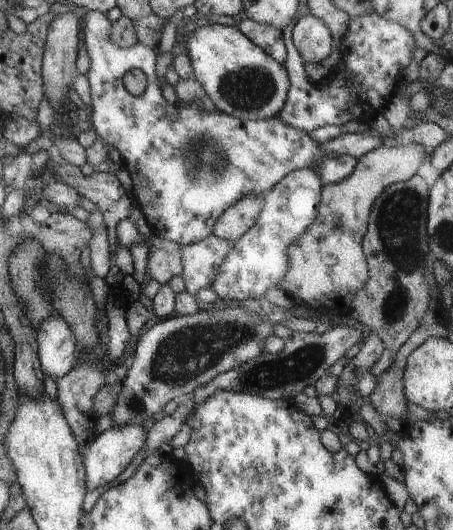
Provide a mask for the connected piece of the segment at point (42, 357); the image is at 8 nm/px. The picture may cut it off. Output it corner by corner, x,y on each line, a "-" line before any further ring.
60,315
46,318
36,330
38,358
44,376
56,380
66,376
78,360
74,334

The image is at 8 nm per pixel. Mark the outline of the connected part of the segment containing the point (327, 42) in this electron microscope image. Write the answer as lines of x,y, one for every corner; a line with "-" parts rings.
314,14
304,16
293,27
293,40
302,60
319,65
336,44
328,24

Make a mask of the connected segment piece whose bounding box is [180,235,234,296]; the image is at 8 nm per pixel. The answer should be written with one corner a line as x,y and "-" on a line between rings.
209,235
201,242
180,245
186,291
195,296
196,292
210,287
218,266
224,262
232,246
234,242
216,238
214,235

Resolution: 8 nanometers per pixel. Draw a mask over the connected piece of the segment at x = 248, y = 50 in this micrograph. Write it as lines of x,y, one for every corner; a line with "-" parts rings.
208,24
188,38
188,56
195,78
217,110
239,120
258,121
275,117
284,108
290,88
286,66
274,60
238,28

